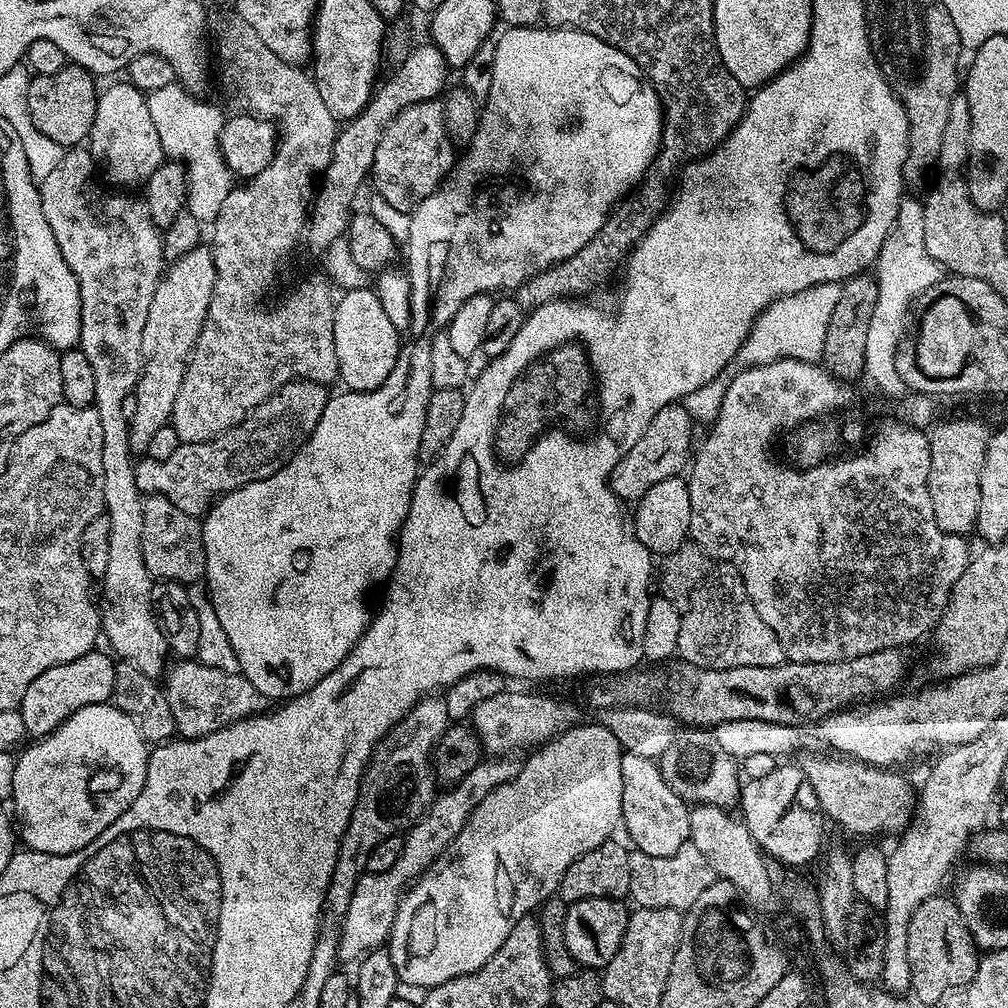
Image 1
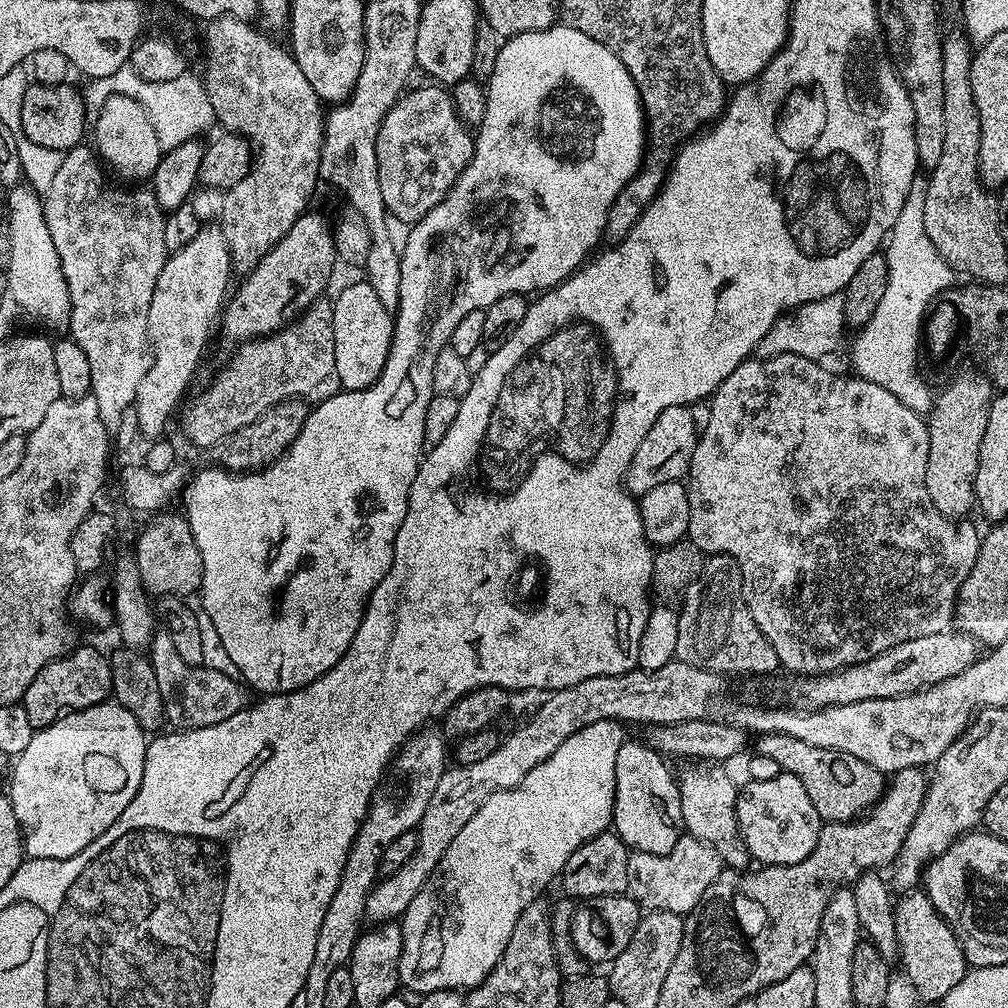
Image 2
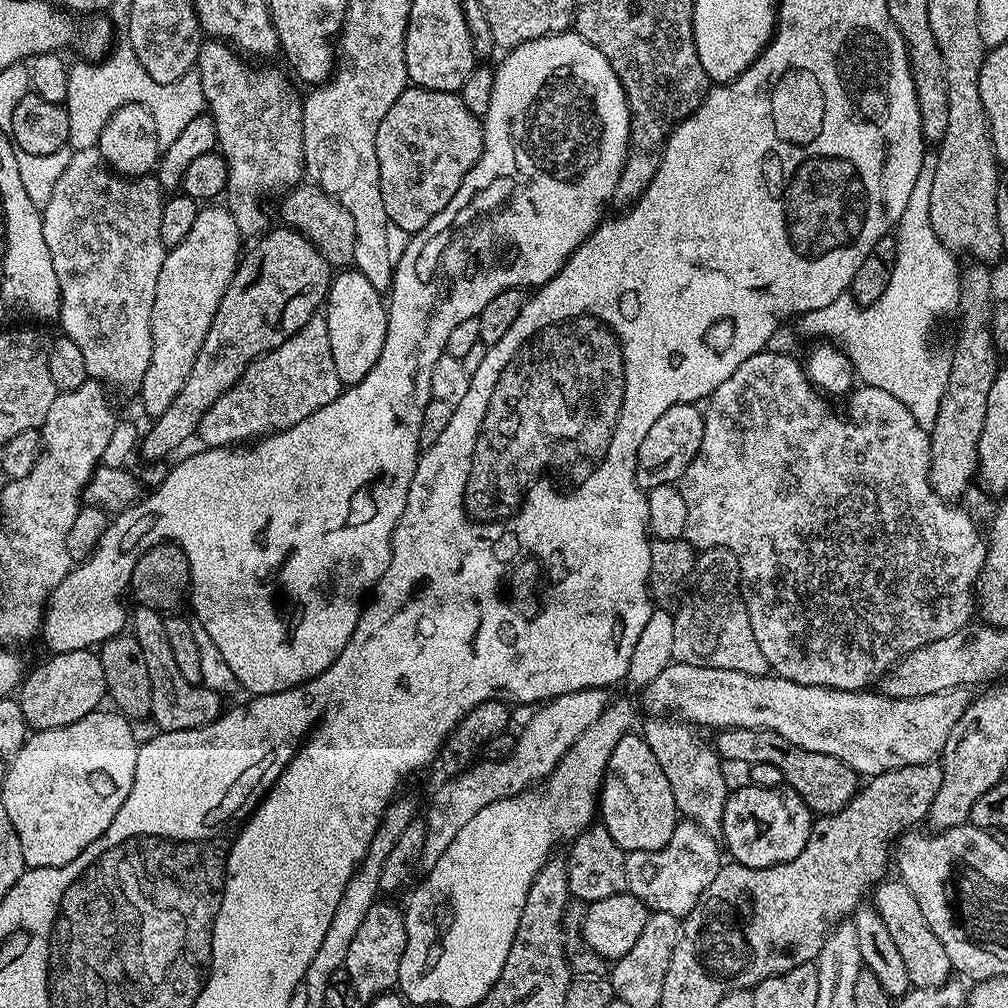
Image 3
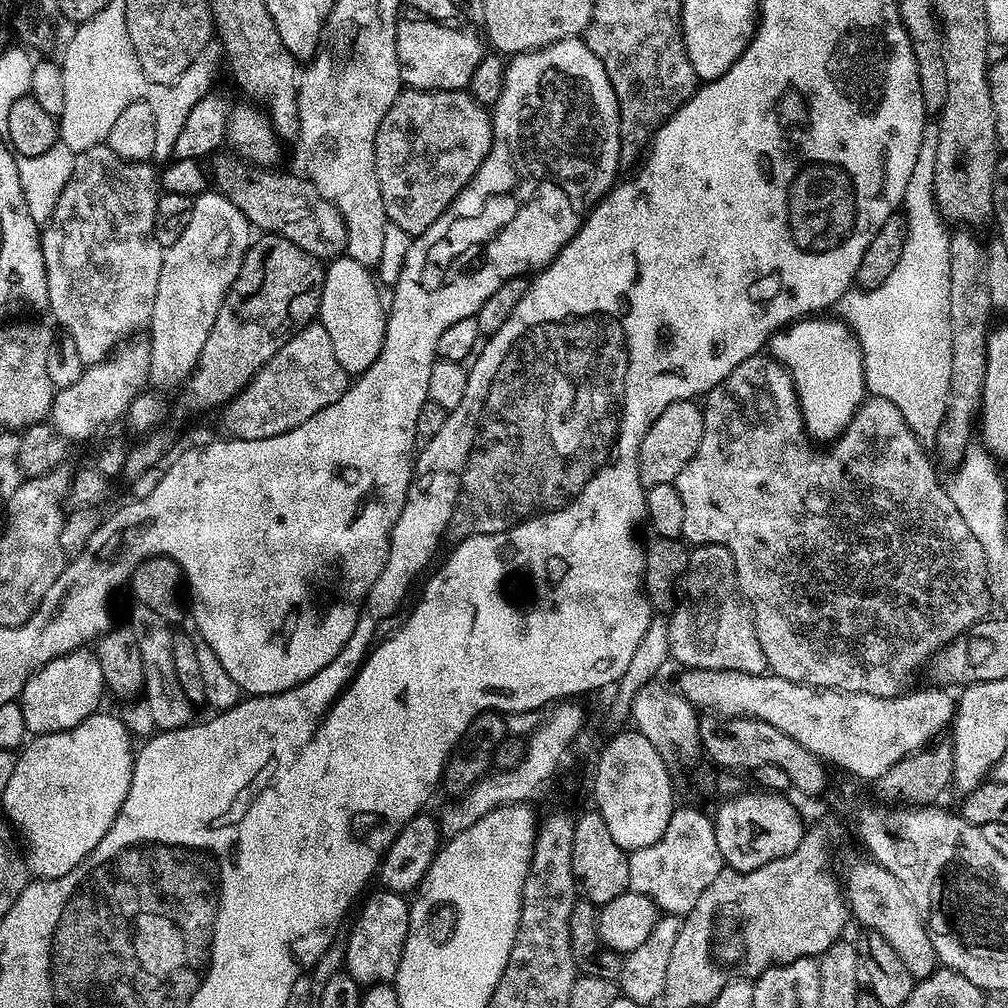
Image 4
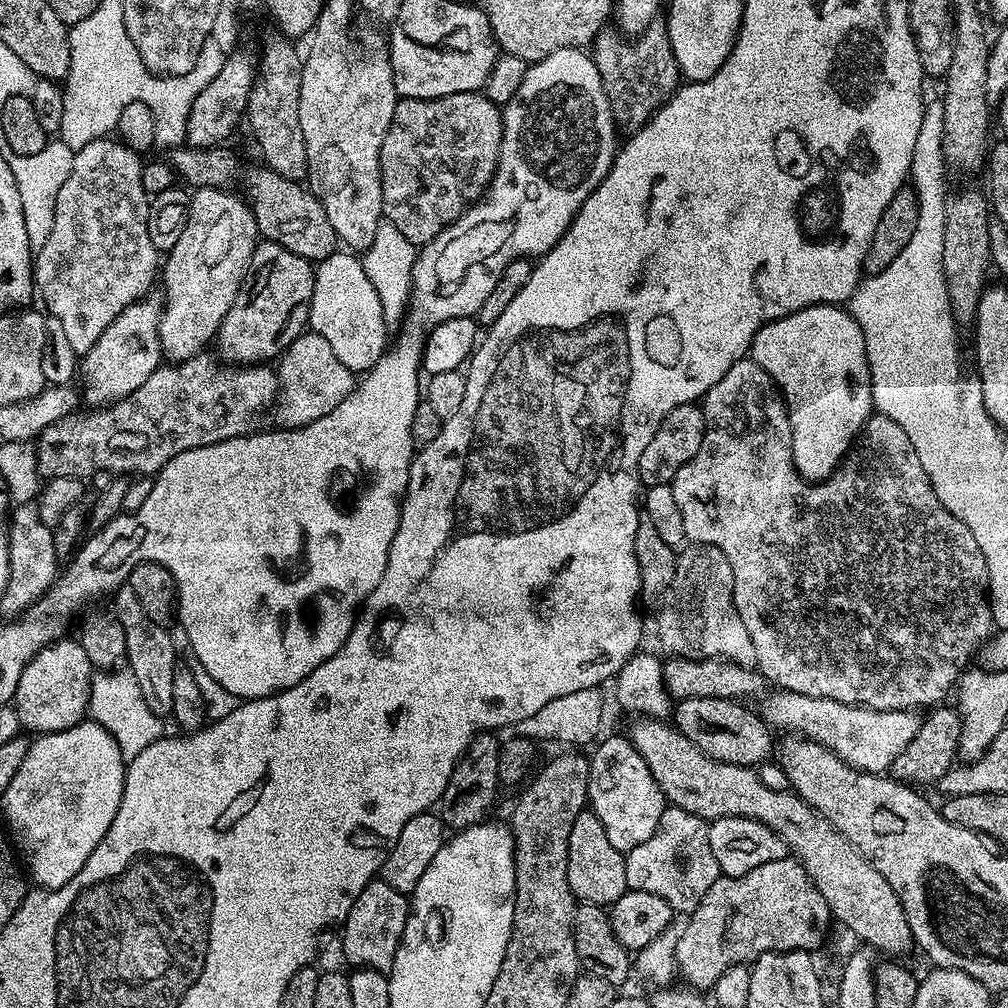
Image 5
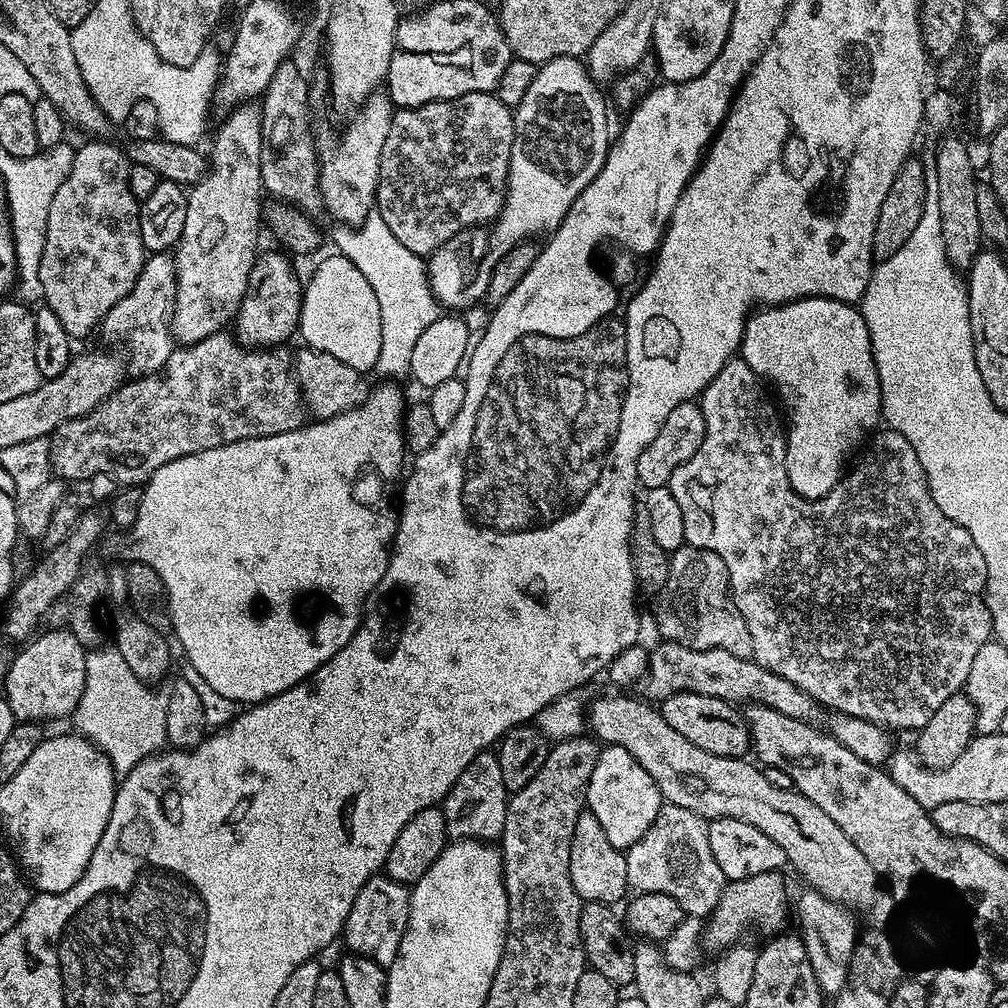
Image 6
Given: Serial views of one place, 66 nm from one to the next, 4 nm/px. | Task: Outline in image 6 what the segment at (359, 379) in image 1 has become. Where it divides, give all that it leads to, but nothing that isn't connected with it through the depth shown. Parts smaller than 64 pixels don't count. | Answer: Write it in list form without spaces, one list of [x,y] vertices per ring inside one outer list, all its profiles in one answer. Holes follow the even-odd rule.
[[[331,255],[313,270],[312,277],[303,285],[298,336],[316,352],[334,354],[338,362],[346,362],[346,366],[368,374],[375,369],[378,350],[382,350],[382,310],[378,310],[378,298],[362,270],[345,256]]]

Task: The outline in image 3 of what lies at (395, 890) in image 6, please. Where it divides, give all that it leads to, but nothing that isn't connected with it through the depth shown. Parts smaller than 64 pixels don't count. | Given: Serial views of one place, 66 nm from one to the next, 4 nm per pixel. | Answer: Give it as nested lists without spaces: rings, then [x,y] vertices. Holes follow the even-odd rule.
[[[377,902],[366,910],[362,926],[350,942],[350,951],[346,953],[343,971],[350,974],[350,982],[356,987],[356,999],[360,1002],[373,1000],[381,992],[391,992],[400,983],[400,963],[406,950],[406,922],[403,907],[396,904]]]

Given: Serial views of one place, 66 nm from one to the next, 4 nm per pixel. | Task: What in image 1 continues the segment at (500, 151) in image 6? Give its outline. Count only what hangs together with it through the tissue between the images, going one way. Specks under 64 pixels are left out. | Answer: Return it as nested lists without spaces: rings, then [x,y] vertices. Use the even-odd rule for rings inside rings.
[[[439,99],[418,102],[414,106],[406,106],[392,119],[390,126],[382,134],[382,142],[378,142],[378,150],[374,150],[374,162],[370,173],[371,183],[376,183],[375,195],[386,198],[390,206],[397,210],[411,213],[423,200],[430,198],[437,188],[448,179],[458,160],[458,148],[448,137],[448,127],[444,121],[444,105]]]

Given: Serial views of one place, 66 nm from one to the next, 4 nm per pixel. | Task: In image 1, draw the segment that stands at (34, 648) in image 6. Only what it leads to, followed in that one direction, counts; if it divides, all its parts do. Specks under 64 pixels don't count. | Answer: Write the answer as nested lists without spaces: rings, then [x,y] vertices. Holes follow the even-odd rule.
[[[100,651],[87,652],[82,658],[74,658],[74,662],[62,662],[62,666],[50,666],[46,674],[38,674],[38,678],[30,682],[18,709],[22,722],[26,722],[29,737],[50,736],[62,721],[82,710],[82,706],[106,704],[113,699],[116,664],[107,651]]]

